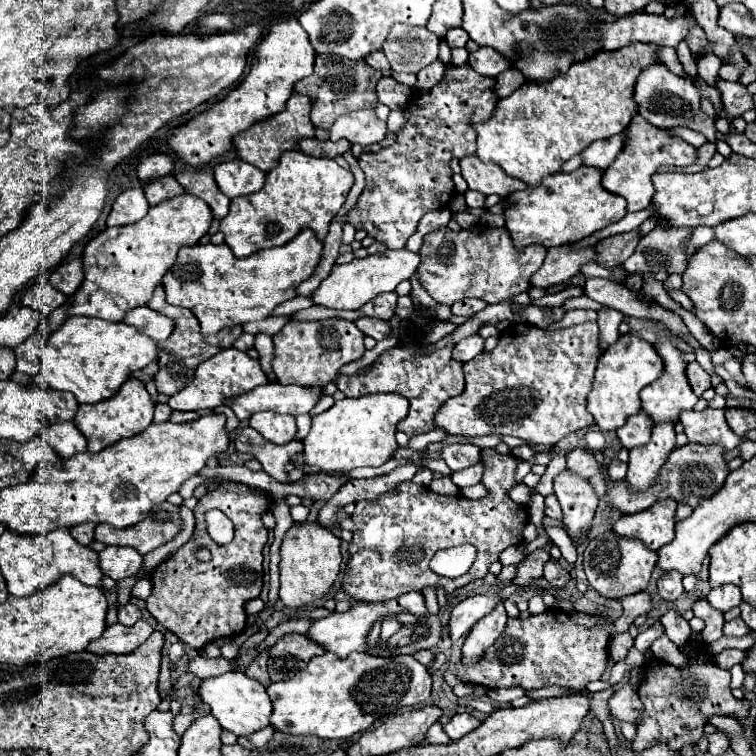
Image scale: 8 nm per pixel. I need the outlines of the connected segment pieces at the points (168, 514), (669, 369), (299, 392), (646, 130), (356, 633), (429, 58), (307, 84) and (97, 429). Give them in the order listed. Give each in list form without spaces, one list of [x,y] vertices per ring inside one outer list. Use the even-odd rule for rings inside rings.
[[[161,502],[159,506],[153,508],[151,518],[147,516],[145,520],[141,520],[139,524],[131,526],[131,528],[113,528],[109,524],[99,524],[95,528],[95,540],[103,542],[103,544],[113,544],[113,546],[131,546],[135,548],[139,554],[147,554],[163,544],[167,544],[169,540],[175,538],[175,534],[181,528],[181,518],[179,518],[179,508],[169,504],[169,502]]]
[[[649,320],[651,324],[653,324],[653,332],[657,334],[657,344],[655,344],[655,350],[657,350],[657,354],[661,356],[661,360],[663,360],[663,364],[665,364],[665,370],[663,370],[663,374],[661,374],[661,378],[657,378],[653,384],[649,384],[647,388],[643,388],[641,390],[641,402],[643,402],[643,410],[655,420],[655,422],[667,422],[667,420],[671,420],[671,422],[677,422],[679,420],[679,414],[681,414],[681,410],[689,410],[689,408],[693,408],[695,404],[697,404],[697,396],[695,396],[695,392],[691,390],[691,386],[689,386],[689,380],[687,380],[687,372],[685,372],[685,368],[687,368],[687,362],[683,360],[683,356],[685,356],[685,352],[683,350],[679,350],[675,344],[673,344],[673,340],[685,340],[681,334],[675,334],[675,332],[671,332],[663,322],[659,322],[659,320]]]
[[[283,384],[257,386],[251,392],[229,398],[225,404],[237,414],[239,420],[249,420],[255,412],[273,410],[279,414],[307,414],[321,398],[321,388],[301,388]]]
[[[639,114],[631,120],[631,124],[627,126],[625,132],[627,132],[629,142],[625,144],[619,158],[605,170],[601,182],[603,182],[605,190],[619,194],[627,200],[629,212],[639,212],[639,210],[647,208],[647,196],[653,196],[651,176],[657,172],[657,168],[659,166],[689,166],[695,162],[697,150],[691,144],[687,144],[685,140],[669,136],[665,130],[653,128],[647,120],[639,118]]]
[[[407,592],[401,594],[393,600],[385,600],[385,602],[355,602],[347,612],[331,612],[327,618],[319,618],[313,620],[313,624],[309,626],[307,638],[317,642],[319,646],[323,646],[327,652],[337,654],[339,658],[347,658],[351,652],[369,652],[369,654],[377,654],[377,656],[397,656],[397,654],[413,654],[417,650],[423,650],[423,644],[411,644],[411,642],[399,642],[397,646],[391,646],[387,642],[377,642],[375,646],[369,646],[367,642],[367,634],[371,630],[371,626],[377,620],[383,620],[387,616],[395,616],[399,612],[409,612],[417,618],[425,618],[429,616],[427,606],[425,606],[425,598],[419,592]]]
[[[395,24],[383,42],[383,52],[391,64],[391,72],[417,74],[437,60],[439,38],[423,26]]]
[[[325,56],[315,58],[315,72],[295,84],[297,94],[305,94],[311,98],[311,122],[319,128],[329,130],[331,124],[335,122],[337,116],[347,114],[351,110],[359,110],[363,106],[373,106],[377,104],[375,96],[375,86],[381,78],[381,72],[371,68],[367,62],[347,62],[347,60],[331,60]],[[337,88],[347,88],[347,90],[337,90]]]
[[[129,378],[115,396],[101,400],[99,404],[81,404],[73,424],[87,438],[87,450],[101,452],[105,446],[111,446],[123,438],[131,438],[143,432],[153,422],[153,410],[155,410],[155,402],[151,400],[145,384],[137,378]]]

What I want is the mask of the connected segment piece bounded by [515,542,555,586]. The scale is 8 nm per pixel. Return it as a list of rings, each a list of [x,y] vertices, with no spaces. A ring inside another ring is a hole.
[[[547,542],[543,548],[535,550],[531,556],[527,556],[527,560],[517,568],[517,576],[515,576],[517,586],[529,586],[531,580],[543,576],[543,566],[549,560],[549,550],[553,546],[555,546],[553,542]]]

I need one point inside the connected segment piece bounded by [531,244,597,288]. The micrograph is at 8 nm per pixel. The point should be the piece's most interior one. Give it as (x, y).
(562, 263)

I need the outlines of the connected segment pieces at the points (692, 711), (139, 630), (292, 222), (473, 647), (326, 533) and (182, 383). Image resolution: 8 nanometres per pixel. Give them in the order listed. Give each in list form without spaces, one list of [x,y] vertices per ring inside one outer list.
[[[687,642],[689,666],[677,668],[661,658],[649,660],[641,666],[641,684],[639,698],[643,702],[643,712],[637,726],[637,736],[631,742],[635,750],[645,750],[655,742],[667,742],[671,750],[681,750],[687,744],[695,744],[703,736],[703,728],[713,716],[731,716],[743,722],[749,716],[749,700],[735,698],[731,694],[731,674],[725,668],[719,668],[707,648],[699,642]]]
[[[137,622],[135,626],[123,626],[113,624],[105,630],[103,638],[89,644],[89,652],[93,654],[127,654],[135,650],[139,644],[143,644],[151,636],[153,628],[147,622]]]
[[[291,150],[283,154],[277,168],[267,172],[265,186],[259,192],[231,200],[229,214],[221,220],[225,244],[237,258],[243,258],[263,248],[283,246],[303,228],[311,228],[317,238],[323,240],[329,230],[329,222],[347,200],[351,186],[353,174],[341,168],[335,160],[315,158],[303,154],[301,150]]]
[[[499,602],[491,614],[487,614],[485,618],[481,618],[469,632],[469,636],[465,638],[463,644],[463,662],[465,664],[475,664],[483,652],[503,634],[507,622],[507,612],[503,602]]]
[[[297,522],[293,524],[281,542],[281,564],[279,564],[279,574],[281,574],[281,588],[279,588],[279,598],[285,606],[291,608],[301,608],[307,606],[315,600],[319,600],[323,594],[329,592],[333,586],[339,568],[341,568],[341,552],[339,552],[341,540],[327,528],[323,528],[317,522]]]
[[[157,286],[155,292],[153,292],[153,298],[147,302],[147,306],[151,310],[157,310],[159,314],[163,316],[169,316],[173,322],[175,322],[175,328],[173,328],[173,334],[159,342],[159,372],[155,374],[155,384],[157,384],[157,392],[161,394],[175,394],[179,390],[183,390],[191,380],[193,380],[193,374],[195,374],[195,368],[209,360],[215,352],[221,352],[223,348],[229,348],[233,346],[235,338],[243,332],[241,326],[233,326],[233,328],[227,328],[227,330],[221,330],[219,334],[215,336],[205,336],[201,334],[201,326],[199,326],[199,320],[195,318],[195,314],[189,310],[189,308],[183,308],[183,306],[173,306],[165,300],[165,288],[163,286]]]

